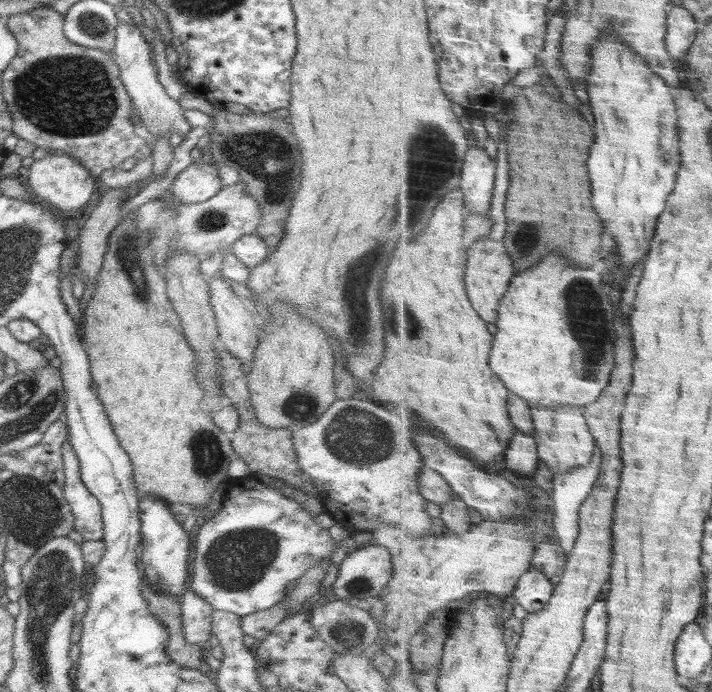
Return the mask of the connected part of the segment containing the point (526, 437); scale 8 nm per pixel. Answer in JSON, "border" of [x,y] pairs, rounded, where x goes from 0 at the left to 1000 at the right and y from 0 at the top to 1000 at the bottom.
{"border":[[[728,624],[719,636],[719,647],[715,647],[712,653],[709,668],[729,688],[742,691],[756,682],[760,658],[757,656],[757,639],[750,629]]]}

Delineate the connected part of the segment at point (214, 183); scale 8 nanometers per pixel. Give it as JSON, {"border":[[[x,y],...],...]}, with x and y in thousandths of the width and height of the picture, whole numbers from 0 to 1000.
{"border":[[[284,233],[278,237],[270,236],[254,247],[244,259],[239,275],[256,295],[261,295],[285,293],[303,283],[312,270],[305,240]]]}

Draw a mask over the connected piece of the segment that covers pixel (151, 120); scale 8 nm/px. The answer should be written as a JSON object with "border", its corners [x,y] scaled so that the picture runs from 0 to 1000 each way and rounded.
{"border":[[[171,33],[163,39],[162,78],[163,92],[167,95],[167,111],[183,137],[188,156],[194,160],[199,179],[206,184],[213,197],[222,201],[239,202],[239,191],[250,191],[257,198],[271,185],[257,165],[258,158],[250,146],[244,146],[222,117],[221,97],[211,85],[211,68],[198,49],[194,38]]]}

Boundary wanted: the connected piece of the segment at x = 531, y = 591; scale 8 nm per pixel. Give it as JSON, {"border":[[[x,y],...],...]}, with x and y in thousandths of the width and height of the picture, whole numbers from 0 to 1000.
{"border":[[[750,819],[730,837],[719,861],[739,883],[751,886],[768,880],[779,860],[781,845],[782,840],[770,835],[763,824]]]}

